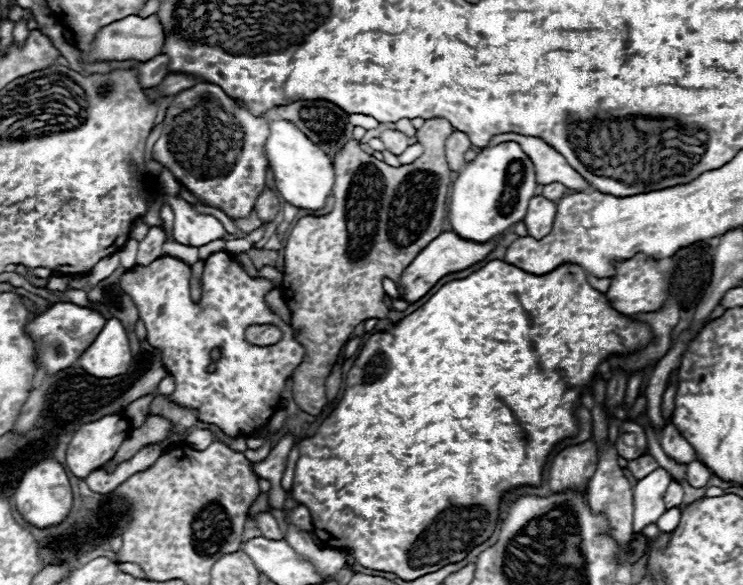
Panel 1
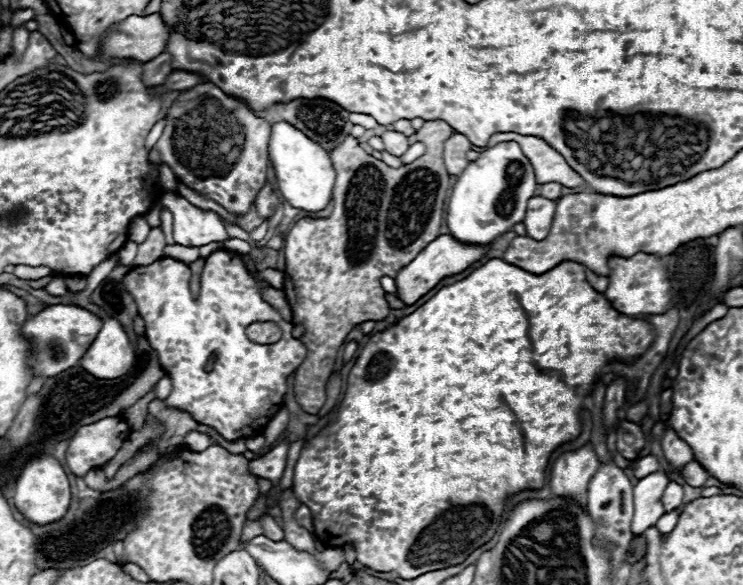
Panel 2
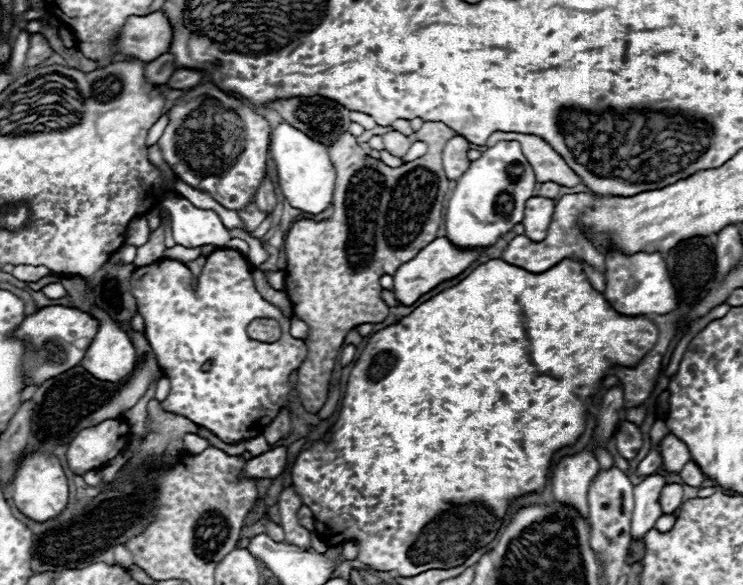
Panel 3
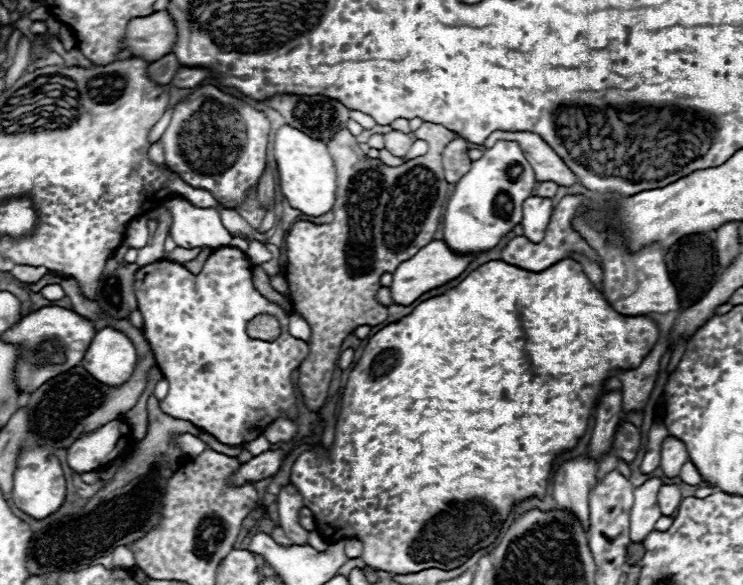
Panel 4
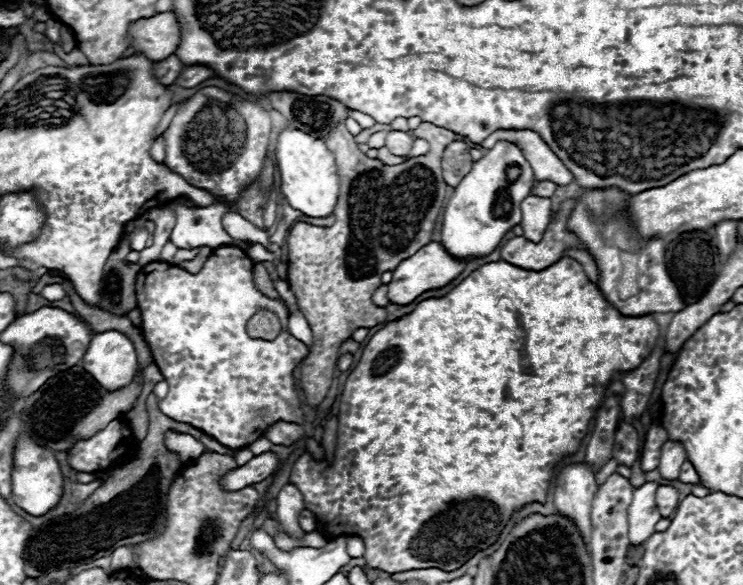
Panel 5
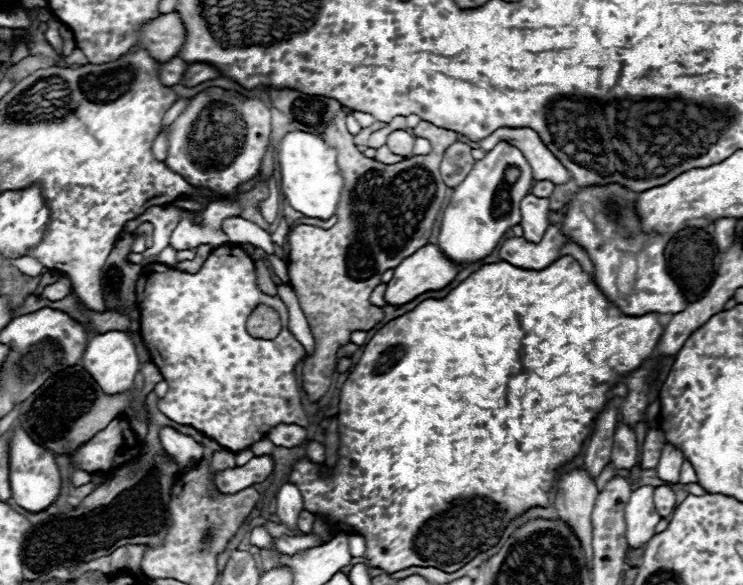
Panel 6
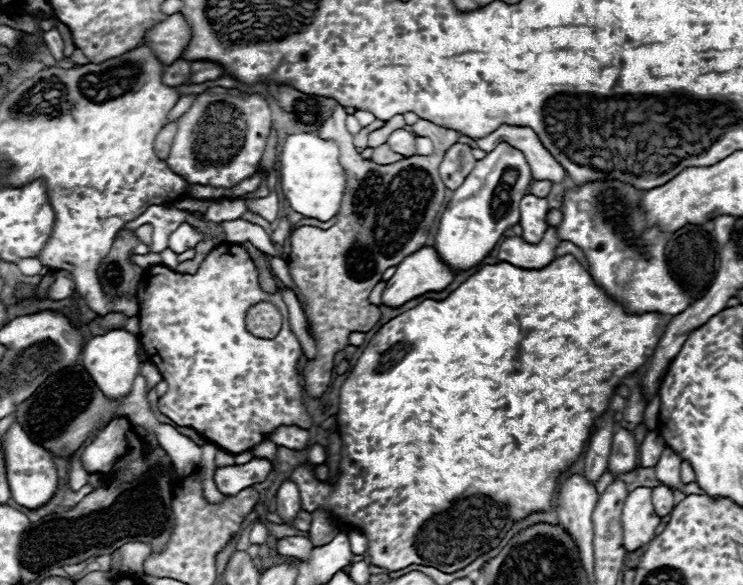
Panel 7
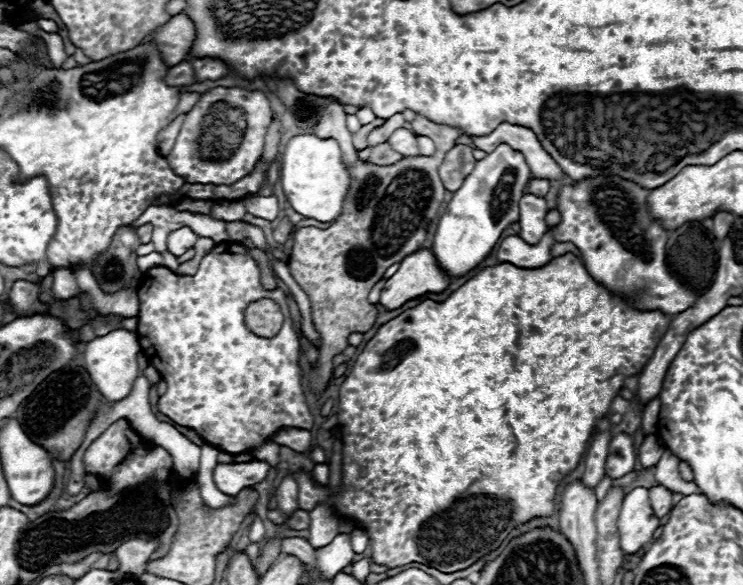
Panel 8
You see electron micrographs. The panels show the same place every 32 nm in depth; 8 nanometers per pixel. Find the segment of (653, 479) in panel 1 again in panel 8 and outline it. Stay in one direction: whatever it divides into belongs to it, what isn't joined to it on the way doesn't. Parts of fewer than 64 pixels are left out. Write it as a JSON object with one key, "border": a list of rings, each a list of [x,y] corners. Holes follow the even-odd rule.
{"border":[[[634,488],[630,494],[626,494],[618,514],[618,534],[622,552],[636,554],[644,544],[652,540],[652,534],[658,524],[660,520],[652,512],[646,488]]]}

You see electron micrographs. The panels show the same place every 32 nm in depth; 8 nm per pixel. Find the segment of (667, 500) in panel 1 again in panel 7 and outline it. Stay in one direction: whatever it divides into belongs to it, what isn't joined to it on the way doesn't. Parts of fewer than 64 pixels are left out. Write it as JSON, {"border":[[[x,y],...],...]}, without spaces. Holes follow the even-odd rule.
{"border":[[[656,486],[652,488],[652,506],[656,510],[656,514],[662,518],[662,516],[668,516],[674,508],[674,494],[668,486]]]}

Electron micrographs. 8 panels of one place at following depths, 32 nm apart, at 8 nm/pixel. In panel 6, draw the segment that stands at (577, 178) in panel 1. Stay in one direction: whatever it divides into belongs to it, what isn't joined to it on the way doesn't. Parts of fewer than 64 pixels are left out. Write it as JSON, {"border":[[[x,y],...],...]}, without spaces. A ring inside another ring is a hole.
{"border":[[[498,128],[496,132],[492,132],[490,136],[486,136],[484,140],[480,140],[480,148],[482,150],[492,150],[496,146],[496,142],[506,140],[508,144],[516,146],[518,150],[522,150],[522,154],[528,158],[528,164],[532,166],[532,176],[534,180],[550,180],[554,184],[564,184],[566,180],[570,180],[568,170],[564,170],[564,166],[560,164],[560,160],[544,146],[544,142],[540,140],[540,136],[530,130],[530,128]]]}

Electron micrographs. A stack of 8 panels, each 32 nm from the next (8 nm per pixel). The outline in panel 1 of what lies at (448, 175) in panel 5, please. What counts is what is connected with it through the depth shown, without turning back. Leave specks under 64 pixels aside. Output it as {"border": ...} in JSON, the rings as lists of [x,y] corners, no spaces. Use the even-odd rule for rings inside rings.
{"border":[[[454,130],[452,136],[446,140],[446,162],[452,172],[460,172],[466,166],[464,154],[472,148],[472,142],[464,132]]]}

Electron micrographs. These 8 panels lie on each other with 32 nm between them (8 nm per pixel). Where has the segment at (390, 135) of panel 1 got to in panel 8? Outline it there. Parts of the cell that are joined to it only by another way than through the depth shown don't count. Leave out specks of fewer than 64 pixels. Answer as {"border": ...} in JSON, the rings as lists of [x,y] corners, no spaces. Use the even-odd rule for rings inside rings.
{"border":[[[400,128],[396,130],[390,138],[388,138],[392,150],[400,152],[404,158],[412,158],[412,156],[418,156],[418,142],[416,142],[416,134],[412,130],[406,130],[406,128]]]}

